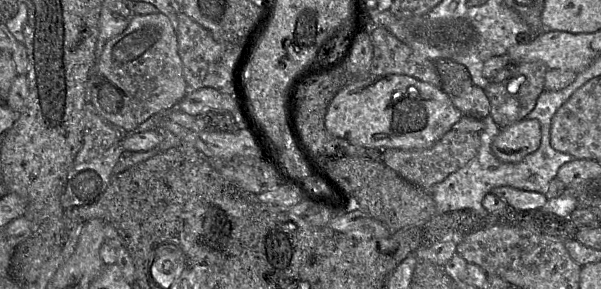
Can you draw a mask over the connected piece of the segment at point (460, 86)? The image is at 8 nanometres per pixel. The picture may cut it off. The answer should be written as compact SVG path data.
M439 58L433 62L440 77L440 88L448 96L462 95L474 85L464 65L446 58Z

